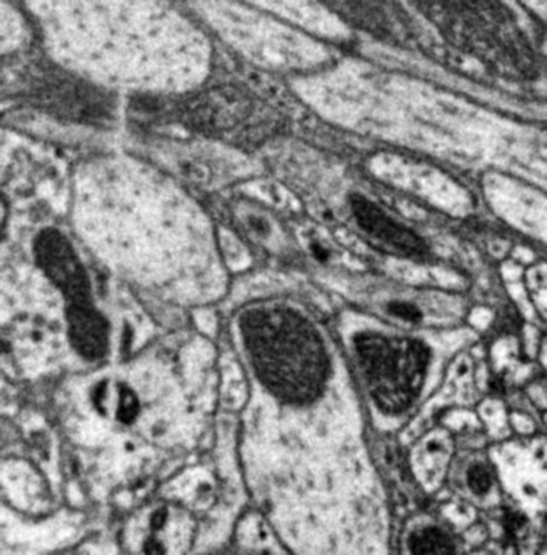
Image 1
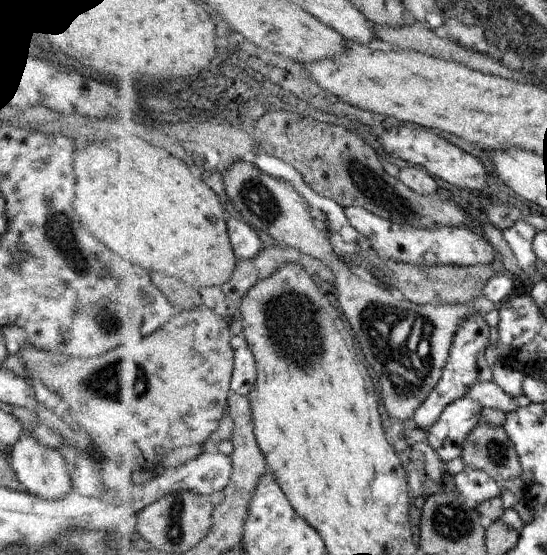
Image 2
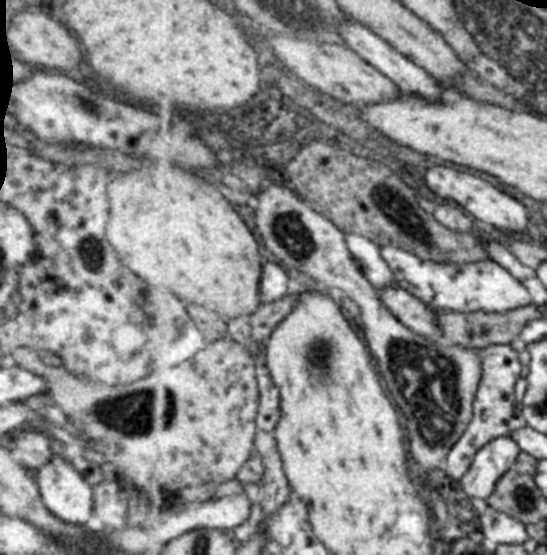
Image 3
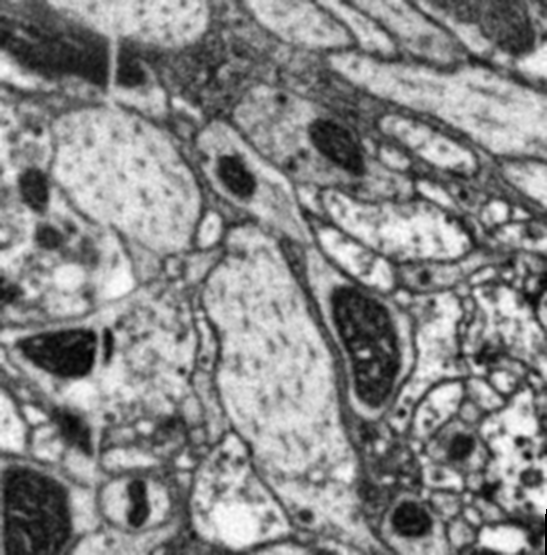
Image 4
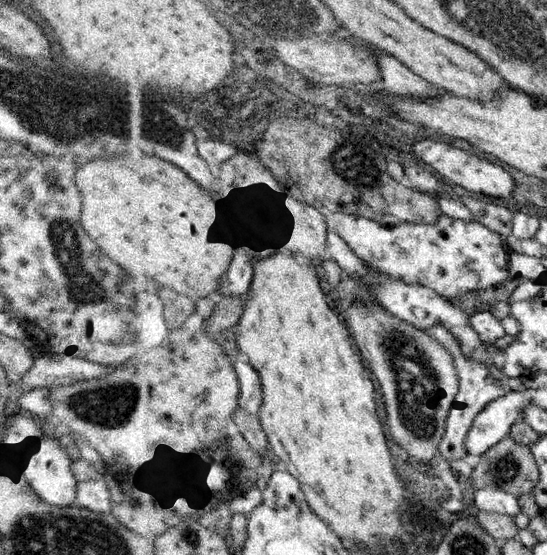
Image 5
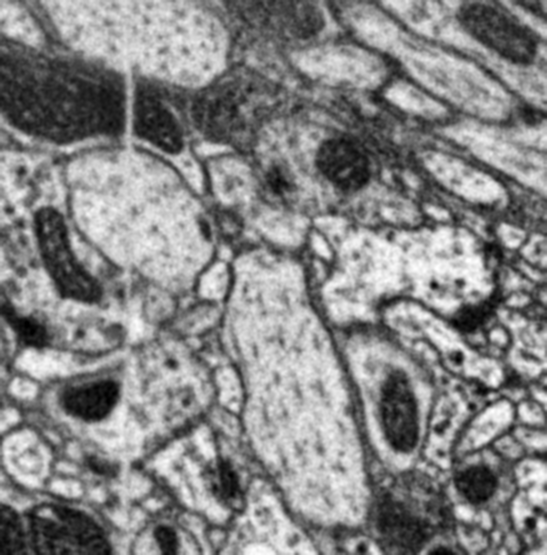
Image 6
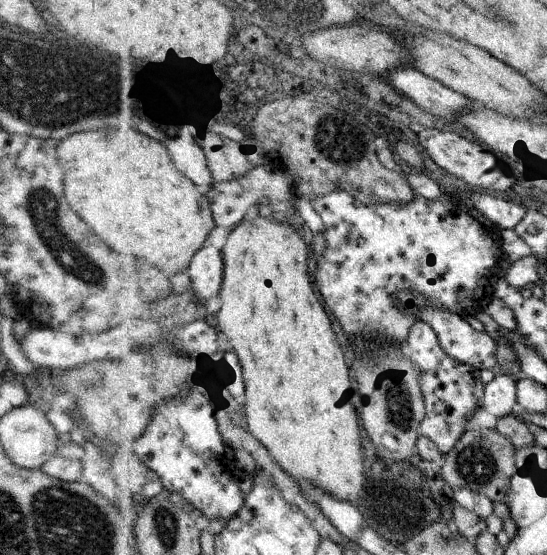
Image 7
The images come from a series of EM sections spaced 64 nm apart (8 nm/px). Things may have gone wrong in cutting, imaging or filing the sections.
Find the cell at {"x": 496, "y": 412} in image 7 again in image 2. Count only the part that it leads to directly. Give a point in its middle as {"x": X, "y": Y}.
{"x": 448, "y": 435}

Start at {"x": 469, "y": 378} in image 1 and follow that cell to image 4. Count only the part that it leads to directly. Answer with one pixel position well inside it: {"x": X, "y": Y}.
{"x": 438, "y": 358}

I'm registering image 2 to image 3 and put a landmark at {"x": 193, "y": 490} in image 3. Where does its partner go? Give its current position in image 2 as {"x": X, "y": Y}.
{"x": 164, "y": 457}

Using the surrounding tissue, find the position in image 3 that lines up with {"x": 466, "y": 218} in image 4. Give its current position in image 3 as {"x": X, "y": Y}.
{"x": 521, "y": 271}

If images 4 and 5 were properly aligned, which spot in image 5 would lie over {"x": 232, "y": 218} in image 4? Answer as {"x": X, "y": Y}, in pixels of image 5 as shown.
{"x": 267, "y": 257}

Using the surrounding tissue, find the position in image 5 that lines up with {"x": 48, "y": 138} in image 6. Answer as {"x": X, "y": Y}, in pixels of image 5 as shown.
{"x": 55, "y": 146}

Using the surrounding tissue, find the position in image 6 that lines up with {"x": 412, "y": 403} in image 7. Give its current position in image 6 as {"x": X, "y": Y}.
{"x": 412, "y": 423}

